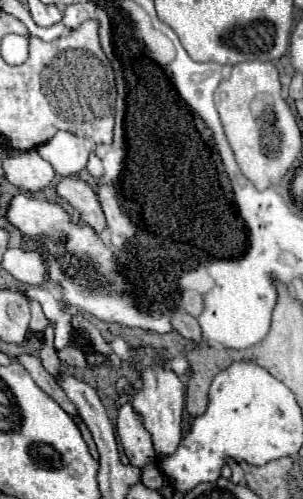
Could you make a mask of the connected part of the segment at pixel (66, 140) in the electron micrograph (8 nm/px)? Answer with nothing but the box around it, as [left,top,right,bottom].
[37,132,89,176]

